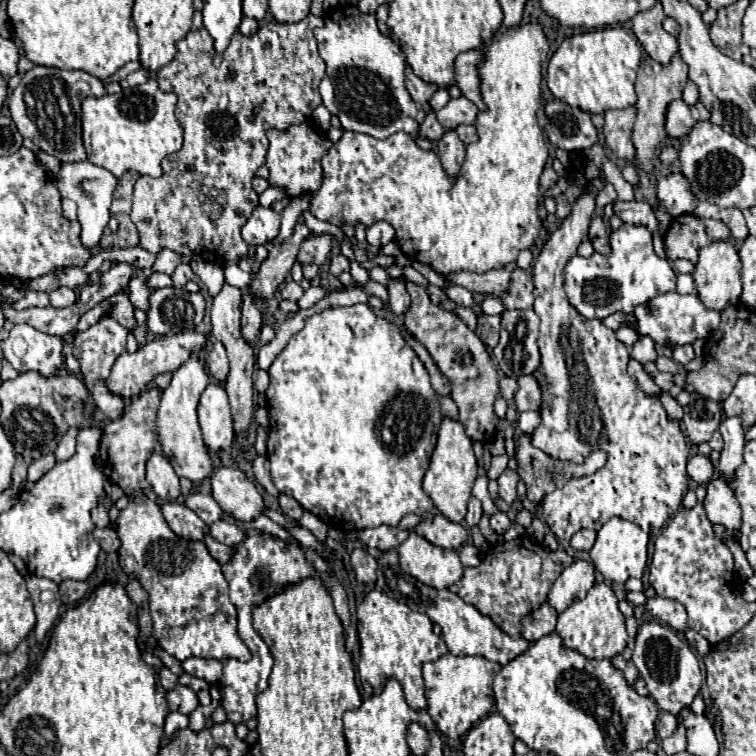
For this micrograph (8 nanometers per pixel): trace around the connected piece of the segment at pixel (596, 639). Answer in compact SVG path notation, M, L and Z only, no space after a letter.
M605 582L593 584L583 600L573 602L565 612L561 612L557 618L557 634L563 638L563 644L567 648L573 648L587 658L601 660L623 652L627 646L625 616L617 608L617 596L613 594L611 586Z

